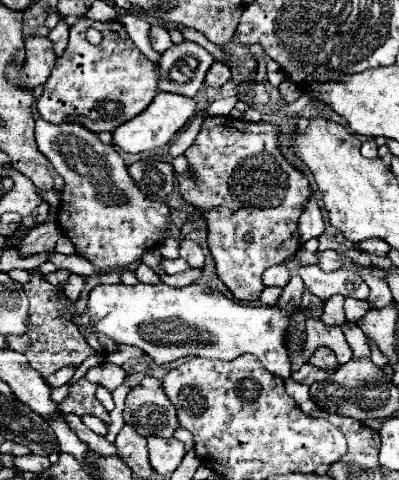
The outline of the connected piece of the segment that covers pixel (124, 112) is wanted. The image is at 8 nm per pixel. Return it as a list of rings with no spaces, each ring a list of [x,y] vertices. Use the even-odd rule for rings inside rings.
[[[79,20],[77,24],[73,24],[69,28],[69,44],[67,44],[65,52],[57,58],[55,68],[53,68],[49,80],[43,84],[43,94],[35,106],[41,114],[41,118],[51,124],[63,124],[63,122],[67,122],[67,118],[81,118],[81,120],[77,120],[77,124],[81,124],[81,126],[85,124],[85,128],[99,134],[99,132],[113,132],[119,124],[141,114],[151,104],[155,94],[157,94],[157,66],[153,62],[149,62],[135,48],[135,44],[131,42],[131,38],[127,36],[125,28],[119,22]],[[87,28],[95,28],[103,34],[103,40],[99,46],[91,46],[87,42],[87,38],[85,38]]]

